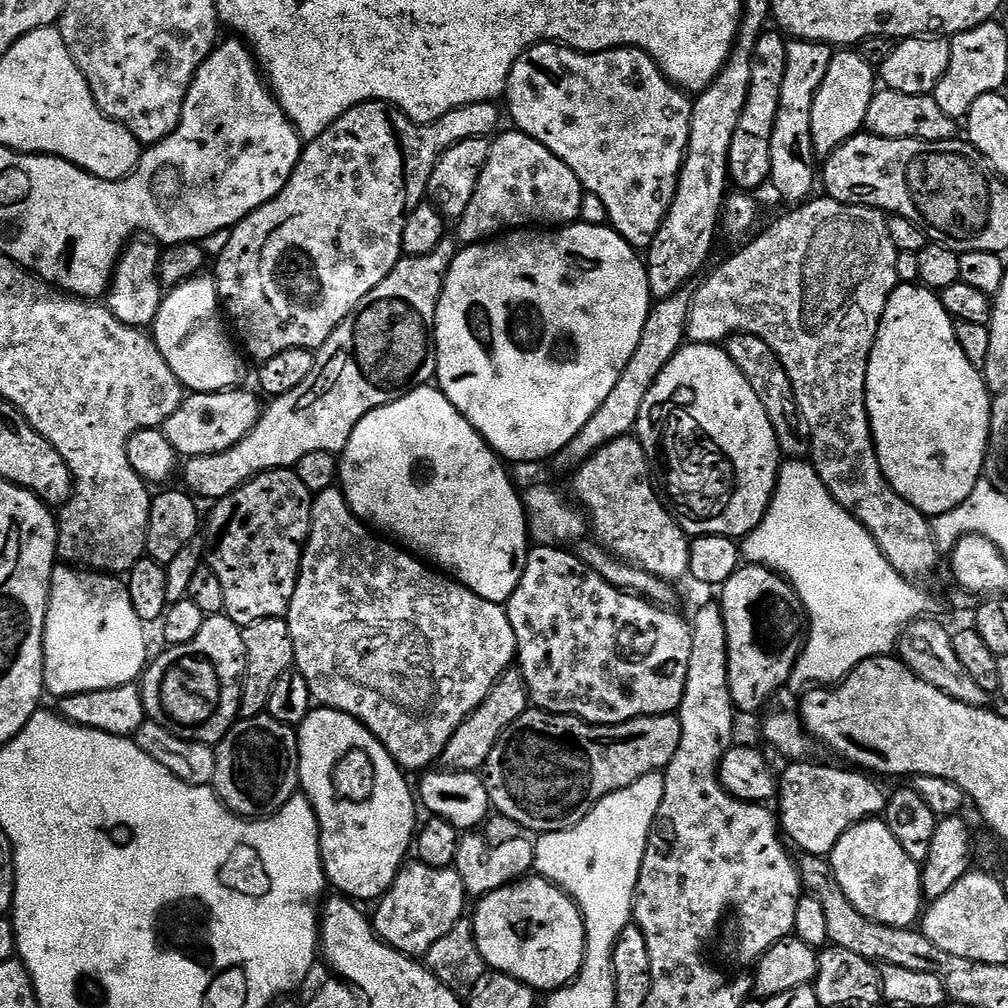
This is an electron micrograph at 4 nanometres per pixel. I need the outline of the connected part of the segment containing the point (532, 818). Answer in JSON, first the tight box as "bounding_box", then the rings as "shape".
{"bounding_box":[482,707,682,834],"shape":[[[529,707],[528,711],[523,712],[498,738],[494,750],[490,750],[490,758],[484,763],[482,779],[488,791],[489,805],[499,815],[505,816],[506,818],[514,818],[514,822],[521,824],[529,833],[547,834],[549,832],[561,832],[567,828],[573,828],[578,822],[582,822],[582,818],[586,818],[586,814],[590,814],[590,810],[594,810],[594,806],[598,802],[602,802],[602,798],[606,798],[610,794],[614,794],[618,790],[622,790],[626,786],[638,782],[638,778],[642,778],[646,774],[660,772],[667,768],[678,750],[678,742],[681,738],[682,726],[680,725],[679,719],[672,714],[639,716],[637,720],[627,720],[621,724],[587,724],[585,720],[580,720],[576,716],[559,716],[557,712],[544,712],[538,707]]]}

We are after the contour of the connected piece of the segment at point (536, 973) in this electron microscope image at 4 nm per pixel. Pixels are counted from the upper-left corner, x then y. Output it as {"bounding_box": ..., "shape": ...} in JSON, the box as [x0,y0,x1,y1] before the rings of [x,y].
{"bounding_box":[471,878,586,994],"shape":[[[525,878],[479,897],[476,916],[471,917],[478,950],[485,965],[493,972],[502,972],[527,984],[540,994],[551,994],[572,983],[586,955],[584,950],[584,919],[580,907],[555,884],[543,878]]]}

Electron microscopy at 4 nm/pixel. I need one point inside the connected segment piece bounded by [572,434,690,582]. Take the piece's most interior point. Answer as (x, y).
(630, 521)

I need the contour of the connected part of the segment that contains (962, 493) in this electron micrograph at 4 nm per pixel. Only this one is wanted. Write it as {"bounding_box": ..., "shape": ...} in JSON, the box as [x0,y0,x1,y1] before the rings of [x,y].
{"bounding_box":[866,282,993,518],"shape":[[[917,282],[915,284],[897,283],[896,289],[890,294],[886,302],[886,310],[882,314],[880,329],[876,335],[876,341],[870,354],[868,363],[868,373],[866,374],[866,406],[868,407],[868,421],[872,427],[872,441],[876,443],[876,453],[878,462],[884,471],[884,477],[890,482],[890,486],[910,506],[929,518],[935,518],[954,510],[966,498],[970,498],[970,490],[982,479],[984,472],[984,459],[988,457],[988,438],[990,436],[990,426],[992,425],[992,401],[993,393],[988,390],[988,383],[983,378],[981,369],[962,354],[962,346],[956,337],[956,324],[952,315],[945,310],[944,303],[941,302],[939,295],[933,289],[924,287]]]}

